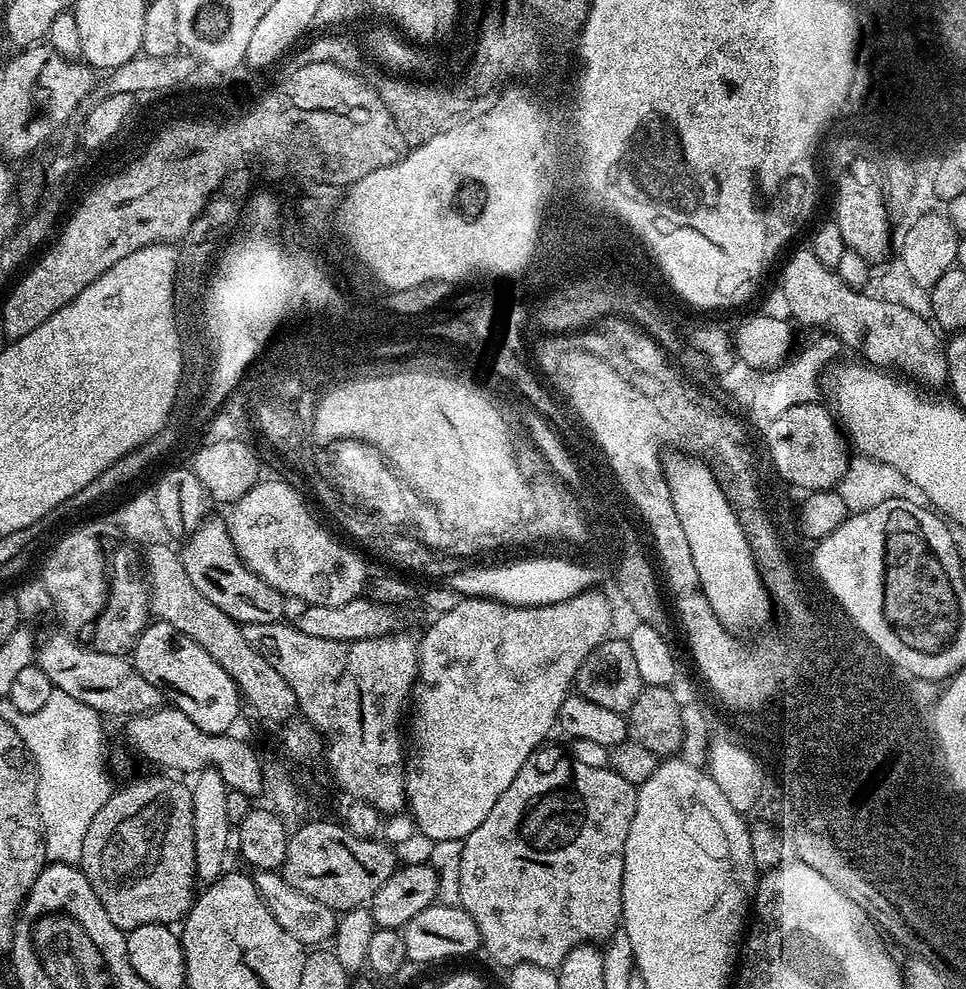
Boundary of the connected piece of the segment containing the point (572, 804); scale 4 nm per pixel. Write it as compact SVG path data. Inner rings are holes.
M541 746L532 753L530 758L526 758L526 762L522 766L522 770L518 770L518 778L514 778L514 782L510 782L510 786L506 786L506 790L502 793L502 798L498 798L498 802L494 802L494 810L490 810L490 814L486 814L486 822L482 822L482 826L478 826L478 830L474 830L474 834L470 834L464 841L462 849L461 862L461 902L459 907L464 908L470 914L470 918L474 918L474 922L480 931L480 942L483 951L488 951L488 956L496 964L501 964L504 970L511 970L519 964L533 964L534 966L542 966L543 968L559 969L560 963L564 961L566 956L570 954L570 950L574 950L579 944L590 944L593 942L607 942L617 932L622 924L622 874L624 873L624 851L626 850L626 834L630 834L630 822L634 822L634 810L636 809L636 793L637 785L624 782L617 772L613 772L611 767L595 768L594 766L585 766L582 762L578 762L567 751L564 752L560 748L548 748L549 746Z

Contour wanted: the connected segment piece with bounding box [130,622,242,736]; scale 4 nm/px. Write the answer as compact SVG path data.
M152 622L133 646L130 660L138 673L158 688L163 699L171 707L182 710L182 714L186 714L194 726L215 736L233 731L232 723L239 718L242 707L241 692L230 674L198 642L179 633L174 626Z

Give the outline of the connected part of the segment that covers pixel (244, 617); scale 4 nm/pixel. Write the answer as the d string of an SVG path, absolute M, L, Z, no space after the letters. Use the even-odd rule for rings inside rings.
M203 519L187 535L183 544L184 549L180 548L178 553L186 568L187 577L194 582L203 597L236 620L237 624L278 624L285 619L284 593L271 588L244 564L244 559L236 552L228 533L228 525L223 519Z

